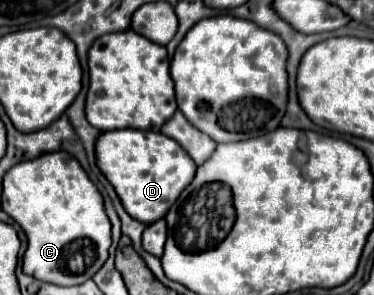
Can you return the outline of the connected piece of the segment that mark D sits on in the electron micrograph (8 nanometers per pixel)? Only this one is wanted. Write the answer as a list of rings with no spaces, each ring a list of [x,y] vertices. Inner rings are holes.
[[[133,128],[101,132],[95,142],[95,156],[99,170],[115,188],[127,214],[143,224],[153,224],[167,214],[181,190],[185,190],[185,186],[193,180],[193,170],[197,168],[189,154],[173,138],[161,132]]]

